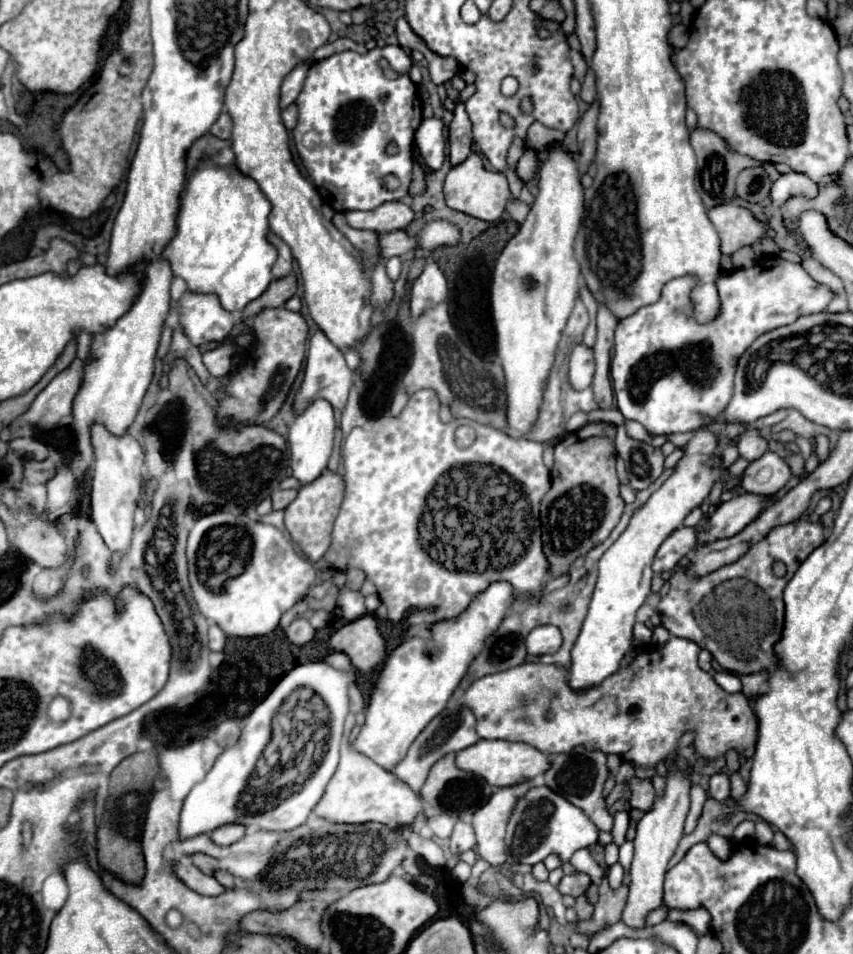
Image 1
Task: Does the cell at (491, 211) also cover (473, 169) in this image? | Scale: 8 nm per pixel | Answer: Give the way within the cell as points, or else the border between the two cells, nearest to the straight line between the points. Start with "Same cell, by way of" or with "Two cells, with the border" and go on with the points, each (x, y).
Same cell, by way of (488, 189)

